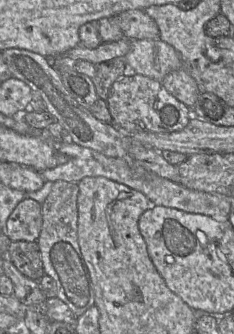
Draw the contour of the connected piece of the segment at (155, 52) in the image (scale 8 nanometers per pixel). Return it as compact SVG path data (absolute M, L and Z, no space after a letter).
M160 38L133 40L131 49L123 58L129 71L150 77L159 82L161 82L168 73L183 67L179 53Z

